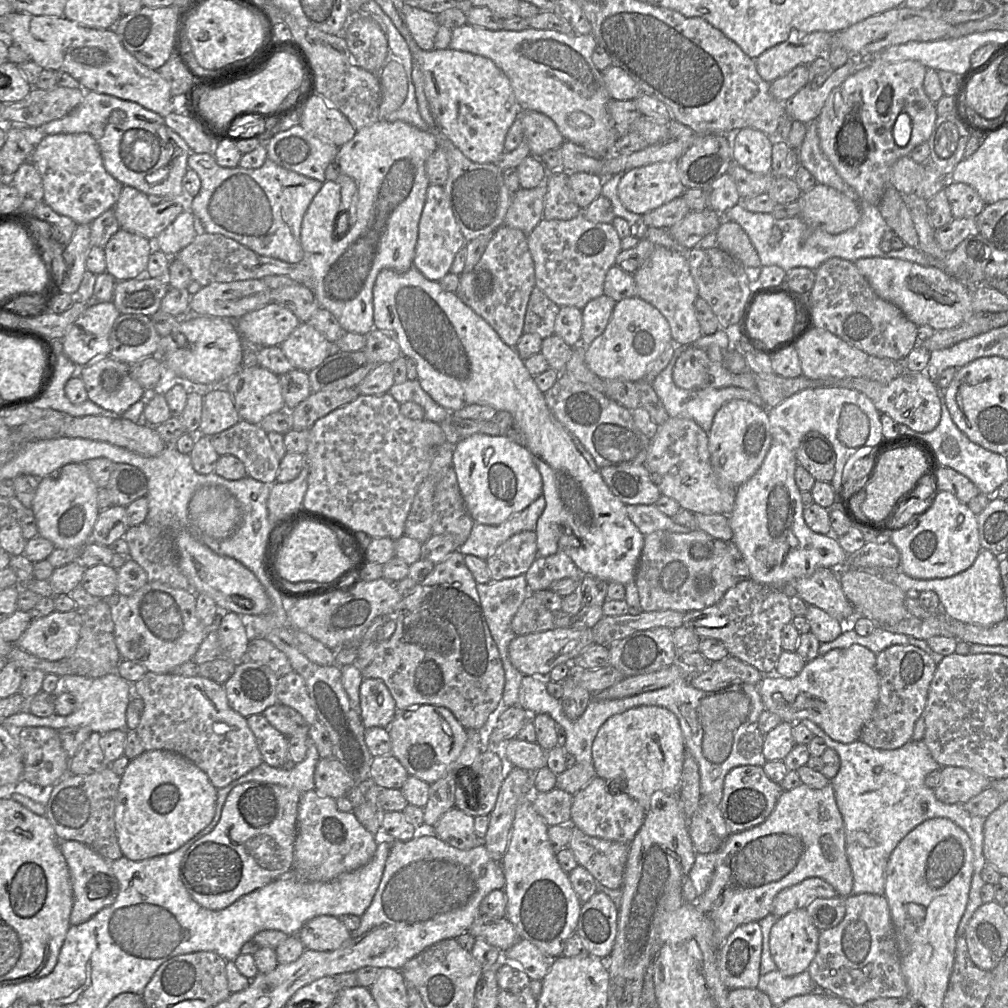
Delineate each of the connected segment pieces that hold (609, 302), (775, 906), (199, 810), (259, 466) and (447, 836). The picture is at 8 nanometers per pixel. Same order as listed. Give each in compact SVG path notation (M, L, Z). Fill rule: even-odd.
M602 294L590 300L582 309L582 333L580 344L588 347L606 329L616 301Z
M811 877L799 884L780 891L771 906L772 914L781 918L785 914L806 908L817 898L834 898L838 896L835 889L826 881L818 877Z
M145 751L131 760L121 776L115 807L116 836L123 856L142 861L182 847L212 821L217 790L205 772L179 754Z
M239 421L210 437L219 456L232 455L245 466L247 476L267 484L276 482L280 461L259 425Z
M453 807L440 817L432 832L447 844L468 850L483 843L475 833L474 818Z

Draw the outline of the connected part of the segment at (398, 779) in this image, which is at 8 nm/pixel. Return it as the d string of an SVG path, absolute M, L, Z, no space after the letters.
M390 754L372 758L370 776L378 787L401 789L409 774L398 759Z

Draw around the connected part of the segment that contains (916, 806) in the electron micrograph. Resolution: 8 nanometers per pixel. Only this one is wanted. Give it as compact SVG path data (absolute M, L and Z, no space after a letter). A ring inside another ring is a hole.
M804 719L801 723L814 736L822 738L840 758L840 769L830 782L844 822L846 856L853 874L853 895L884 895L886 867L891 853L912 829L924 821L947 818L967 833L974 852L973 875L968 902L956 931L964 936L969 920L983 904L980 893L985 884L981 872L987 863L983 854L986 818L970 814L964 809L963 803L946 804L939 801L934 789L925 785L926 776L940 770L942 766L933 759L923 740L910 740L900 748L882 750L872 748L860 740L844 744L830 738L811 720Z

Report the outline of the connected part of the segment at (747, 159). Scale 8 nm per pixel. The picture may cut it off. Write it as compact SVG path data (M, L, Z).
M751 127L739 129L732 134L733 162L750 172L771 173L774 141L758 129Z

